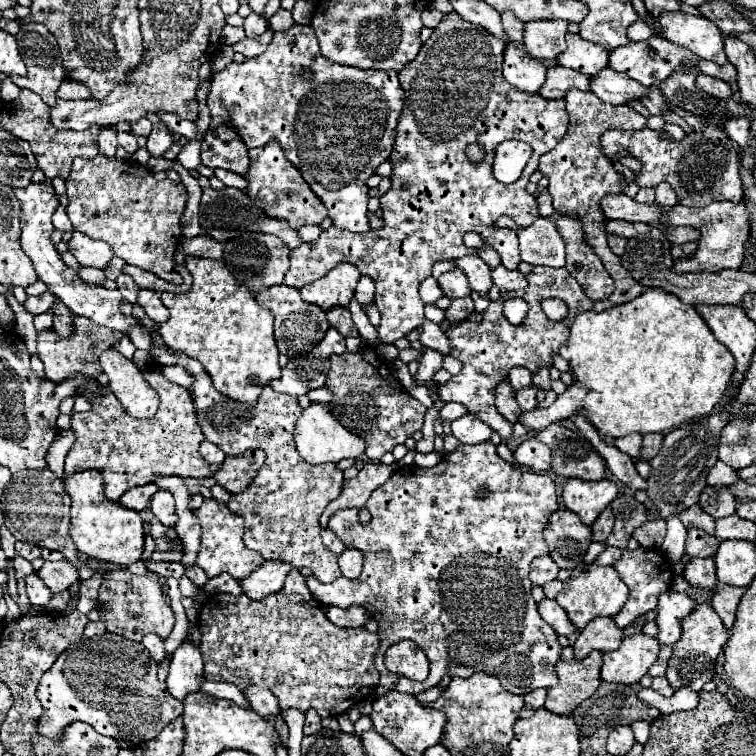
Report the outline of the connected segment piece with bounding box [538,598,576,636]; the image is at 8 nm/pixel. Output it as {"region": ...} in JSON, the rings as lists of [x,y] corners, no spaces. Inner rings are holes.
{"region":[[[542,600],[538,604],[538,612],[540,616],[554,628],[556,634],[564,634],[564,636],[570,636],[576,628],[570,624],[566,612],[556,604],[556,600]]]}

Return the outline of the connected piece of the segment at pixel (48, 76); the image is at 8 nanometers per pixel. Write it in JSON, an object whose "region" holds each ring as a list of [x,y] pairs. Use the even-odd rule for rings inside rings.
{"region":[[[24,24],[20,28],[20,32],[16,34],[18,40],[18,50],[20,56],[28,68],[26,76],[12,76],[12,82],[20,88],[32,90],[36,92],[48,106],[56,104],[56,92],[58,86],[66,80],[64,76],[64,68],[62,68],[62,60],[60,60],[60,50],[58,50],[58,42],[50,36],[50,32],[46,30],[44,24]]]}

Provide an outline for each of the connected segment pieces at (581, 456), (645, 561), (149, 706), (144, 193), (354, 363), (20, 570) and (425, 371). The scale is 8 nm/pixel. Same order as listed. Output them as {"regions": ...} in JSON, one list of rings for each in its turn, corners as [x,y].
{"regions":[[[[550,424],[538,436],[552,454],[552,470],[566,478],[582,478],[582,480],[600,480],[606,474],[606,464],[598,452],[594,452],[592,444],[580,436],[580,432],[570,430],[562,424]]],[[[636,548],[634,552],[632,550],[622,550],[622,558],[614,564],[620,580],[628,586],[630,590],[630,596],[628,596],[628,602],[624,604],[624,608],[614,616],[614,622],[618,628],[626,628],[630,626],[638,616],[654,610],[658,606],[658,596],[662,592],[666,592],[670,586],[672,586],[672,568],[668,568],[664,556],[660,552],[654,552],[654,550],[646,550],[646,548]]],[[[106,632],[104,636],[82,638],[70,644],[38,684],[38,700],[44,716],[38,724],[42,736],[60,738],[72,720],[90,724],[96,732],[142,744],[156,738],[166,724],[182,714],[182,702],[172,698],[166,684],[156,678],[158,664],[148,656],[142,642]]],[[[96,156],[92,160],[86,158],[76,158],[72,164],[72,172],[66,180],[66,196],[68,196],[68,206],[66,214],[74,226],[74,230],[88,234],[92,238],[104,240],[112,252],[122,258],[126,264],[138,266],[146,272],[152,272],[154,276],[170,282],[170,284],[182,284],[182,276],[176,272],[174,266],[174,250],[180,242],[180,218],[186,208],[186,188],[182,182],[172,182],[172,180],[162,180],[156,182],[152,172],[140,164],[134,162],[120,162],[116,158],[106,158],[106,156]]],[[[358,352],[332,356],[330,364],[332,368],[328,372],[326,388],[334,394],[334,400],[330,402],[332,414],[344,428],[366,440],[364,454],[372,462],[378,462],[386,452],[392,452],[394,446],[404,444],[406,438],[422,428],[426,408],[404,392],[402,384],[392,376],[388,366],[372,366],[364,362]]],[[[14,556],[14,572],[16,572],[16,580],[22,580],[22,578],[26,578],[28,574],[32,574],[34,570],[32,570],[32,564],[28,562],[28,560],[24,560],[22,556]]],[[[430,348],[424,350],[424,356],[422,356],[416,376],[414,376],[414,384],[426,386],[432,380],[432,376],[442,368],[442,358],[444,358],[444,354],[440,354],[438,350],[430,350]]]]}

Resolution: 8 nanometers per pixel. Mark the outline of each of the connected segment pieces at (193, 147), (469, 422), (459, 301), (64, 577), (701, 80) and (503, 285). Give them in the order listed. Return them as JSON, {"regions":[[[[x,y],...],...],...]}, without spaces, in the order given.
{"regions":[[[[188,140],[176,160],[186,168],[186,170],[196,170],[200,166],[200,140]]],[[[478,416],[474,418],[458,418],[452,422],[452,436],[458,438],[462,444],[480,444],[488,440],[492,428],[484,424]]],[[[470,296],[466,298],[456,298],[452,300],[452,304],[446,308],[446,318],[452,320],[462,320],[466,316],[470,316],[474,312],[474,300]]],[[[68,560],[44,562],[44,566],[38,570],[38,576],[42,578],[42,582],[52,592],[64,592],[64,590],[68,590],[72,584],[76,584],[80,580],[80,574],[78,574],[76,566],[72,562],[68,562]]],[[[698,74],[696,88],[706,92],[706,94],[710,94],[710,96],[714,96],[714,98],[722,98],[722,100],[728,100],[732,96],[732,90],[724,80],[718,80],[718,78],[712,78],[712,76],[704,76],[704,74]]],[[[502,264],[492,270],[492,280],[500,290],[520,290],[526,288],[526,276],[520,270],[508,270]]]]}

